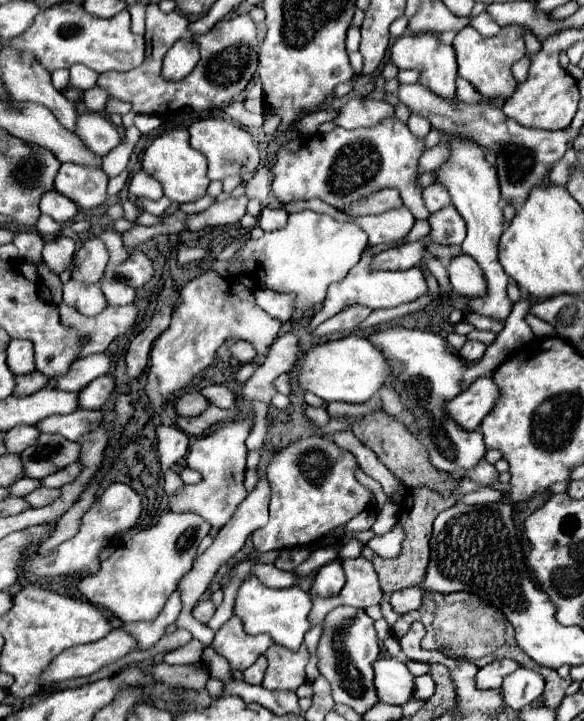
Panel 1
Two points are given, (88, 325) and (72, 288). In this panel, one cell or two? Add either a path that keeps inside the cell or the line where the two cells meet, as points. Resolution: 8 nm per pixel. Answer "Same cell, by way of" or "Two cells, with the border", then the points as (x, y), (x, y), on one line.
Two cells, with the border (63, 303), (69, 304), (69, 307), (76, 308), (77, 311), (86, 316), (100, 315), (100, 312), (104, 311), (107, 304)

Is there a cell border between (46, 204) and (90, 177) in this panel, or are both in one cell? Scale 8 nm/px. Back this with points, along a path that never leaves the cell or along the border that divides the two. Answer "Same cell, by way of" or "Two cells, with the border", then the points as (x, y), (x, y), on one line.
Two cells, with the border (54, 189), (60, 192), (60, 194), (66, 196), (66, 198), (73, 200), (79, 206), (80, 212)

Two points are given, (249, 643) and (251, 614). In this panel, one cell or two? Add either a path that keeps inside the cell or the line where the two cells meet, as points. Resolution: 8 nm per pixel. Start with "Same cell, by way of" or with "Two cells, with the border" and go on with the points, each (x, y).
Two cells, with the border (234, 615), (239, 616), (242, 619), (246, 632), (252, 634), (269, 634), (274, 639), (275, 644)

